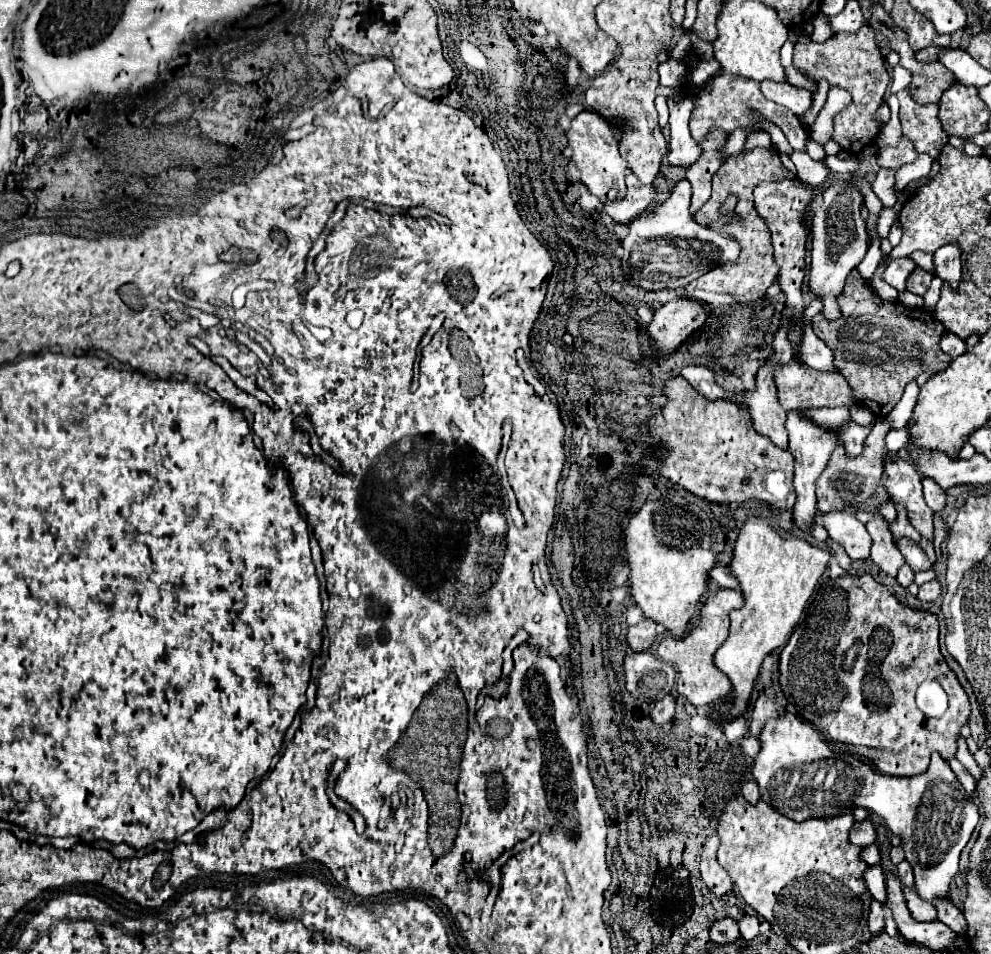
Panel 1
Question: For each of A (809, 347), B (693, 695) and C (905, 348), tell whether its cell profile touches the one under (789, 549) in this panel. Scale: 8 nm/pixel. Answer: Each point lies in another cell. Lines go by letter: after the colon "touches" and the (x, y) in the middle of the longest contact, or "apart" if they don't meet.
A: apart
B: touches (724, 641)
C: apart

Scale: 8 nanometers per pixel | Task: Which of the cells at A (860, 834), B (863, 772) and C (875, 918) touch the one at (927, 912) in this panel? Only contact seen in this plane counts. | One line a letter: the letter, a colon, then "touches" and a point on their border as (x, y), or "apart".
A: apart
B: touches (922, 897)
C: apart

